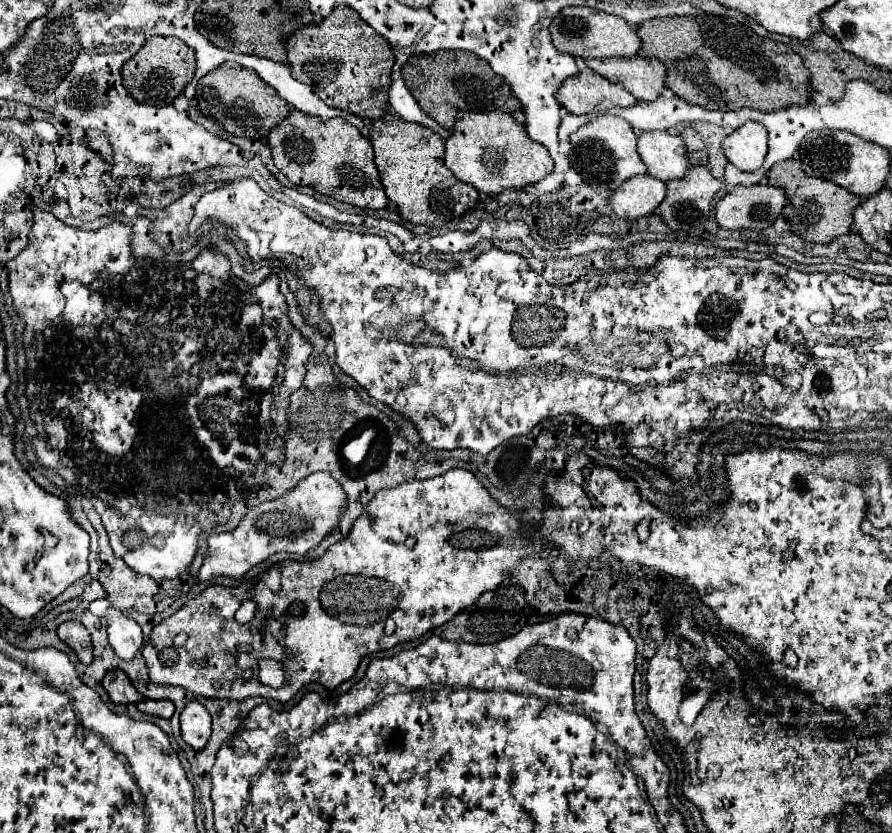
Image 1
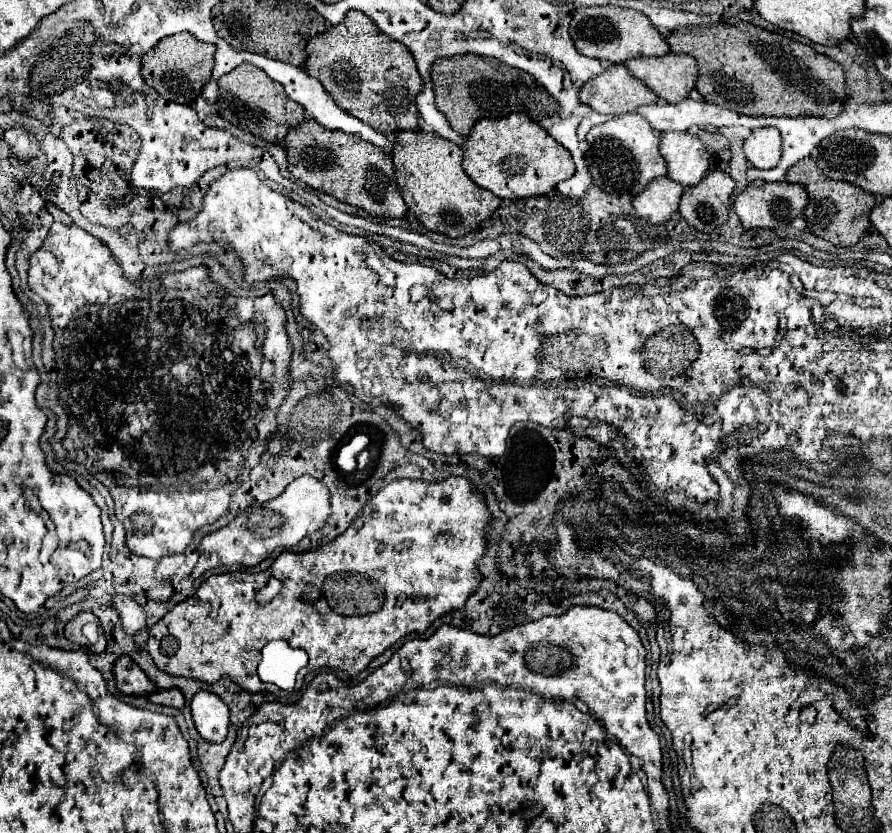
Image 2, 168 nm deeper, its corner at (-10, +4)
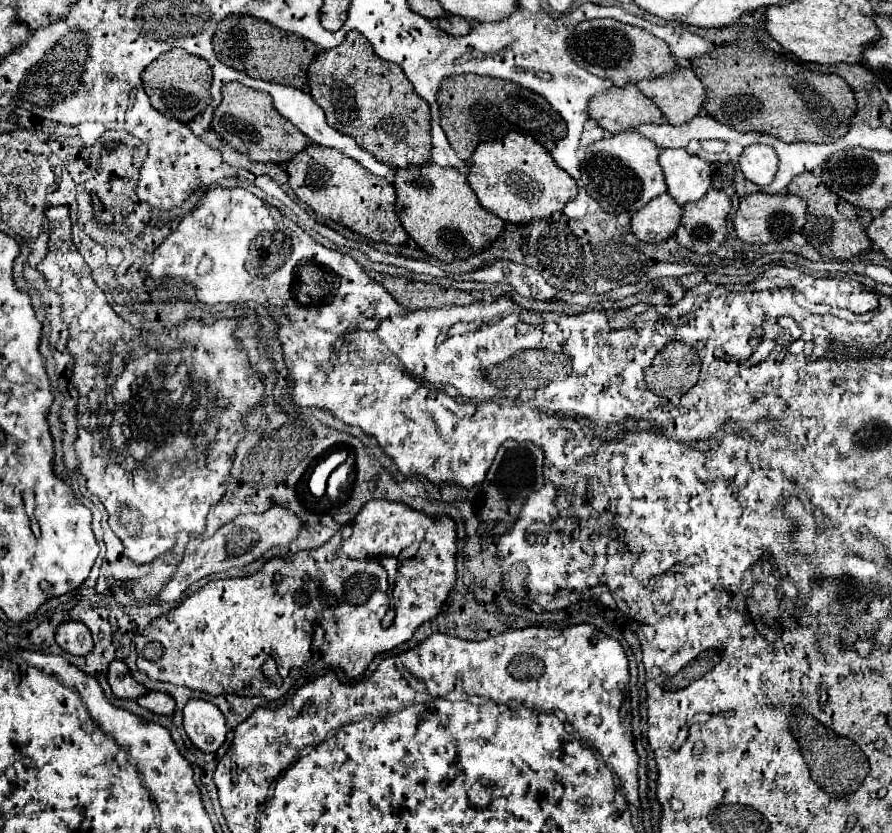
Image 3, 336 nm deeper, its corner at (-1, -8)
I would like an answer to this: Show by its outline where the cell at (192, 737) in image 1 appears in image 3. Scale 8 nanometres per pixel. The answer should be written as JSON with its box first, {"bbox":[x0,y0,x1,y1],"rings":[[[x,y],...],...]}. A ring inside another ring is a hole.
{"bbox":[183,700,227,752],"rings":[[[189,700],[183,708],[183,728],[201,752],[215,752],[225,742],[227,726],[221,710],[207,700]]]}

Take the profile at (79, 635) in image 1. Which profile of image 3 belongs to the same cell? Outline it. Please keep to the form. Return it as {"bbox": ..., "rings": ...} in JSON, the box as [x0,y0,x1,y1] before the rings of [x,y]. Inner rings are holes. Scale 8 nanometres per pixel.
{"bbox":[55,622,93,656],"rings":[[[63,622],[55,634],[57,644],[73,656],[89,656],[93,650],[91,632],[81,622]]]}

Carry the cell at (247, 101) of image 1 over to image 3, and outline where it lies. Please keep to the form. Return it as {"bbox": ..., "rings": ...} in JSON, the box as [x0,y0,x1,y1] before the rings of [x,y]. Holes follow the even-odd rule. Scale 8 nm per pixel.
{"bbox":[213,82,307,162],"rings":[[[231,82],[223,86],[223,100],[215,108],[213,130],[219,132],[237,152],[247,154],[255,162],[289,162],[291,156],[307,146],[305,134],[287,118],[279,116],[273,100],[263,90],[253,90],[245,84]]]}

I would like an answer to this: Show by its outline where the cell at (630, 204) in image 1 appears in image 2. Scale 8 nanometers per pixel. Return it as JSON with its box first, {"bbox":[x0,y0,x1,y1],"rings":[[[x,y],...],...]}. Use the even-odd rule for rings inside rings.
{"bbox":[632,176,684,224],"rings":[[[664,176],[652,180],[642,194],[634,196],[632,204],[640,218],[650,218],[652,224],[664,224],[672,218],[672,214],[678,212],[682,194],[684,188]]]}

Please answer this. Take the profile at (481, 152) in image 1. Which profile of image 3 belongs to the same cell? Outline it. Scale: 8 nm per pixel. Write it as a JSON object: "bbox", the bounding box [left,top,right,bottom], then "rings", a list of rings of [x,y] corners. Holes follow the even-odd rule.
{"bbox":[467,132,577,224],"rings":[[[509,132],[501,140],[481,142],[475,148],[467,184],[477,194],[483,208],[515,224],[561,212],[565,202],[577,196],[575,180],[555,164],[551,154],[539,142],[519,132]]]}

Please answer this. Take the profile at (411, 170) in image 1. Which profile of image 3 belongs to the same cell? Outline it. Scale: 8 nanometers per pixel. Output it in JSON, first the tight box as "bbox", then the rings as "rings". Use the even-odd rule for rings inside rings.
{"bbox":[393,162,505,262],"rings":[[[427,162],[427,164],[421,164],[421,166],[397,168],[393,188],[395,188],[395,194],[397,194],[395,208],[397,208],[397,216],[403,224],[403,228],[427,254],[439,258],[441,262],[453,262],[457,258],[461,258],[461,260],[469,258],[471,254],[481,252],[483,246],[493,242],[503,232],[505,222],[479,204],[475,192],[467,184],[467,176],[461,174],[453,166],[443,168],[443,166],[437,166],[433,162]]]}

